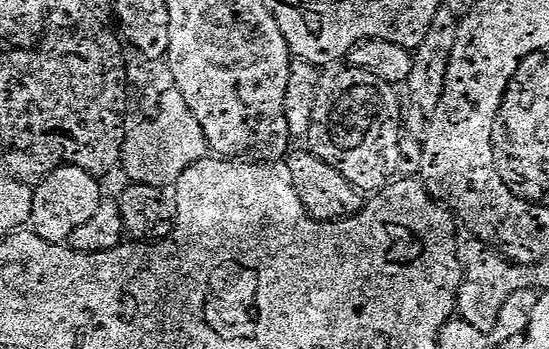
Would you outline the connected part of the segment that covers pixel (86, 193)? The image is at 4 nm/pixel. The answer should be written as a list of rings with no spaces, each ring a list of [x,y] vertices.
[[[60,167],[36,184],[32,192],[33,208],[28,222],[35,235],[41,235],[48,243],[64,244],[98,212],[103,194],[102,180],[78,167]]]

